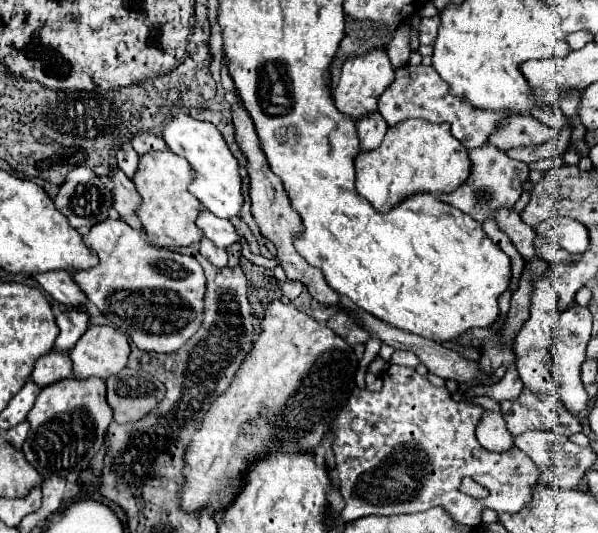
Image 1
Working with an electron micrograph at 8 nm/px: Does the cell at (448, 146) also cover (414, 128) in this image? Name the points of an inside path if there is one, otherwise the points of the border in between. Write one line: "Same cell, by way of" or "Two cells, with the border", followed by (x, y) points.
Same cell, by way of (434, 132)

